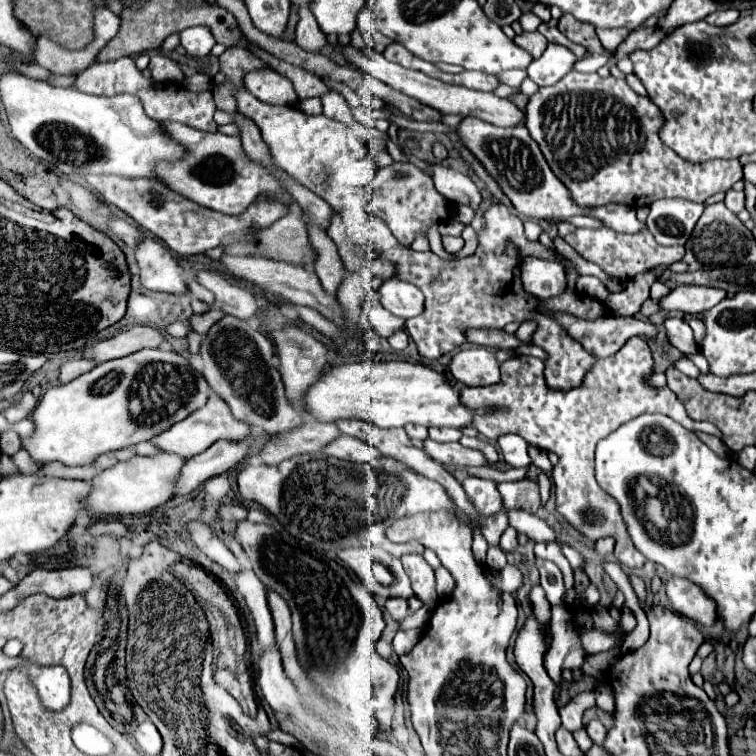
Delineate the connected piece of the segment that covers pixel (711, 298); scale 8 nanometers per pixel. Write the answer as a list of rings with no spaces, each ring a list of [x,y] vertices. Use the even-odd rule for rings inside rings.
[[[678,285],[678,287],[670,289],[670,293],[666,297],[662,297],[658,301],[658,305],[668,313],[672,313],[672,311],[700,313],[700,311],[712,309],[724,297],[726,297],[724,289],[698,287],[698,285]]]

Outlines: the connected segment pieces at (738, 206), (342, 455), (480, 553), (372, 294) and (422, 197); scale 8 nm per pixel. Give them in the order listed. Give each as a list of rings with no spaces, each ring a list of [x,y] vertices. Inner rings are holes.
[[[728,191],[724,205],[732,211],[732,213],[740,213],[744,209],[744,193],[742,191]]]
[[[348,435],[336,437],[336,441],[332,441],[330,445],[326,445],[322,449],[322,453],[328,453],[330,457],[336,457],[336,459],[354,461],[354,463],[372,463],[372,461],[376,461],[376,459],[382,457],[366,441],[360,441],[356,437],[348,437]]]
[[[472,525],[472,531],[474,531],[474,545],[472,545],[472,551],[474,551],[474,559],[480,563],[480,565],[486,565],[486,541],[480,533],[480,529],[476,525]]]
[[[370,287],[366,289],[366,297],[362,301],[362,309],[364,309],[364,315],[370,319],[376,335],[380,335],[380,337],[390,337],[394,331],[404,329],[404,319],[388,313],[380,305],[378,293],[374,289],[370,289]]]
[[[394,163],[392,167],[378,169],[376,177],[370,181],[370,189],[372,189],[372,201],[368,203],[368,213],[384,219],[384,223],[398,239],[398,243],[406,247],[414,241],[418,231],[424,233],[430,221],[436,219],[446,221],[450,217],[450,207],[444,195],[440,195],[432,179],[412,163]]]

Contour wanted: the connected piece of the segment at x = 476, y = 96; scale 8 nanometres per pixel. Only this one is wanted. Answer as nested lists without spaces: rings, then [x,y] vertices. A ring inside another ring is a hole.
[[[352,45],[342,47],[342,49],[344,49],[344,55],[346,55],[346,59],[348,59],[350,63],[354,63],[354,65],[360,67],[360,69],[364,69],[364,71],[366,71],[368,75],[372,75],[374,79],[378,79],[378,81],[390,85],[390,87],[396,89],[396,91],[406,93],[408,97],[420,101],[422,105],[428,105],[428,107],[440,111],[442,115],[462,115],[462,117],[472,115],[472,117],[478,117],[478,119],[488,121],[488,123],[498,125],[498,127],[514,127],[520,119],[524,119],[524,113],[522,113],[516,105],[512,105],[508,99],[496,97],[494,93],[472,91],[472,89],[468,89],[468,87],[450,85],[450,83],[444,83],[444,81],[440,81],[440,79],[428,77],[428,75],[424,75],[424,73],[420,73],[420,71],[404,69],[404,67],[396,65],[396,63],[386,61],[386,59],[384,59],[380,53],[376,53],[376,51],[364,51],[364,53],[362,53],[362,51],[354,49]]]

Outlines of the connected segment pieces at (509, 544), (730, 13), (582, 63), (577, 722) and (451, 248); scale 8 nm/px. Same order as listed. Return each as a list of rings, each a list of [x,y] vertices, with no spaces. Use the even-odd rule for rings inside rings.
[[[508,527],[508,529],[502,533],[500,547],[502,547],[502,549],[506,549],[506,551],[516,549],[516,547],[518,547],[518,543],[516,543],[516,535],[518,535],[518,531],[516,531],[514,527]]]
[[[728,9],[728,11],[716,11],[716,13],[708,15],[708,17],[706,17],[706,21],[708,21],[710,25],[724,27],[724,25],[732,25],[732,23],[734,23],[738,17],[740,17],[740,13],[738,13],[738,11]]]
[[[586,55],[574,65],[574,69],[584,71],[584,73],[596,73],[606,63],[608,63],[608,57],[604,57],[604,55]]]
[[[582,693],[578,697],[574,697],[568,705],[560,707],[560,717],[562,717],[562,727],[566,727],[568,731],[576,731],[582,729],[582,715],[588,707],[592,707],[594,701],[594,693]]]
[[[443,236],[442,241],[444,241],[444,249],[448,253],[452,253],[452,255],[458,253],[464,247],[464,239],[462,237]]]

